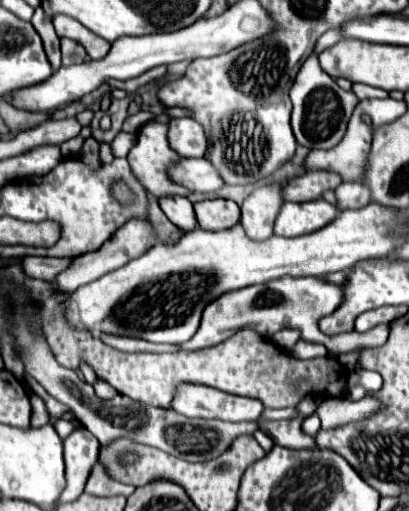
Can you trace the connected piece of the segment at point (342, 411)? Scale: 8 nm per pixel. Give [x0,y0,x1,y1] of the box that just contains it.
[315,397,382,429]

